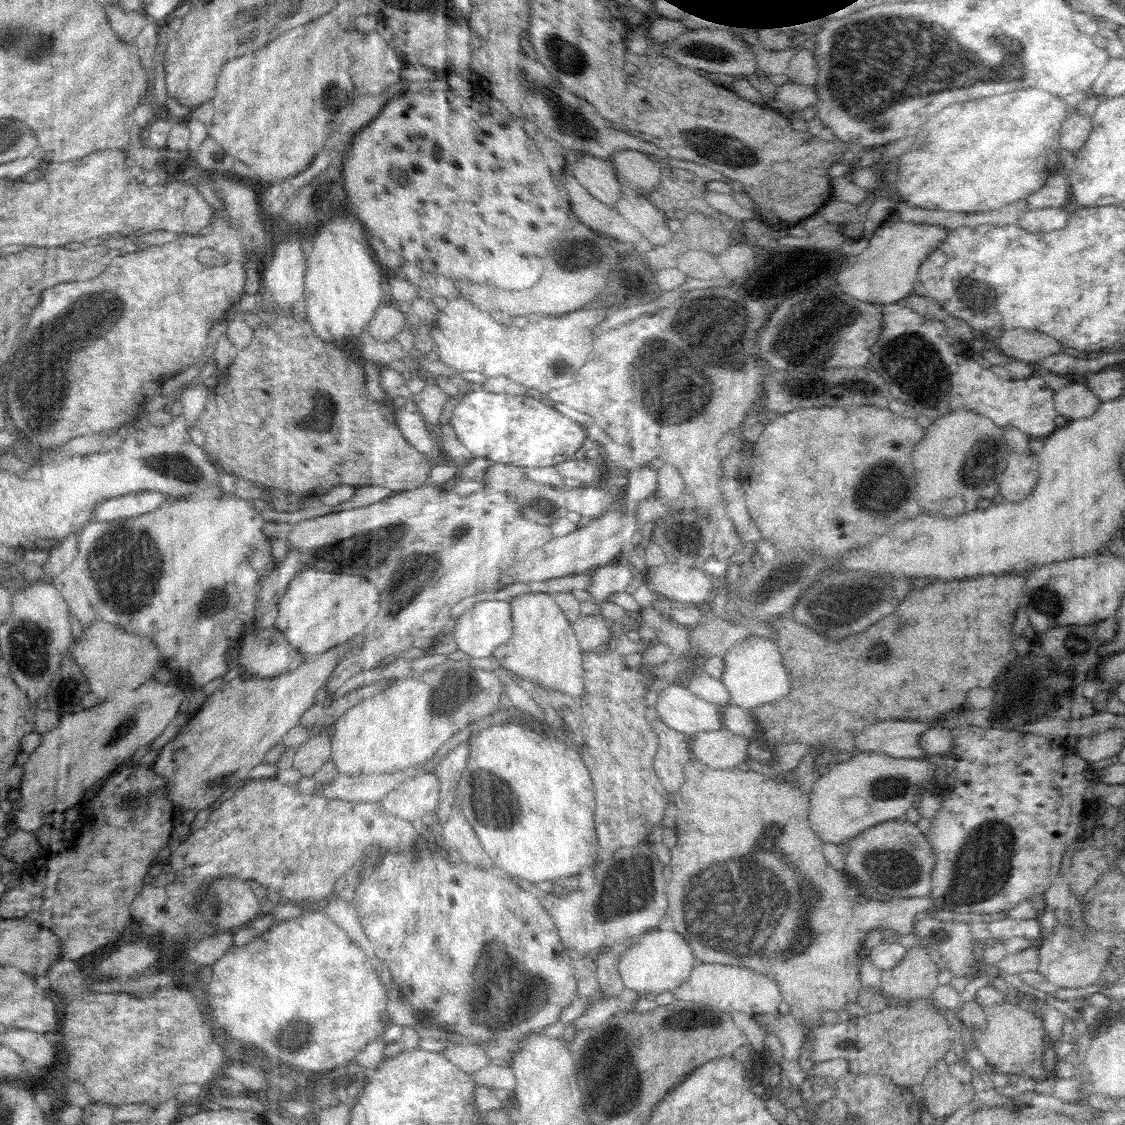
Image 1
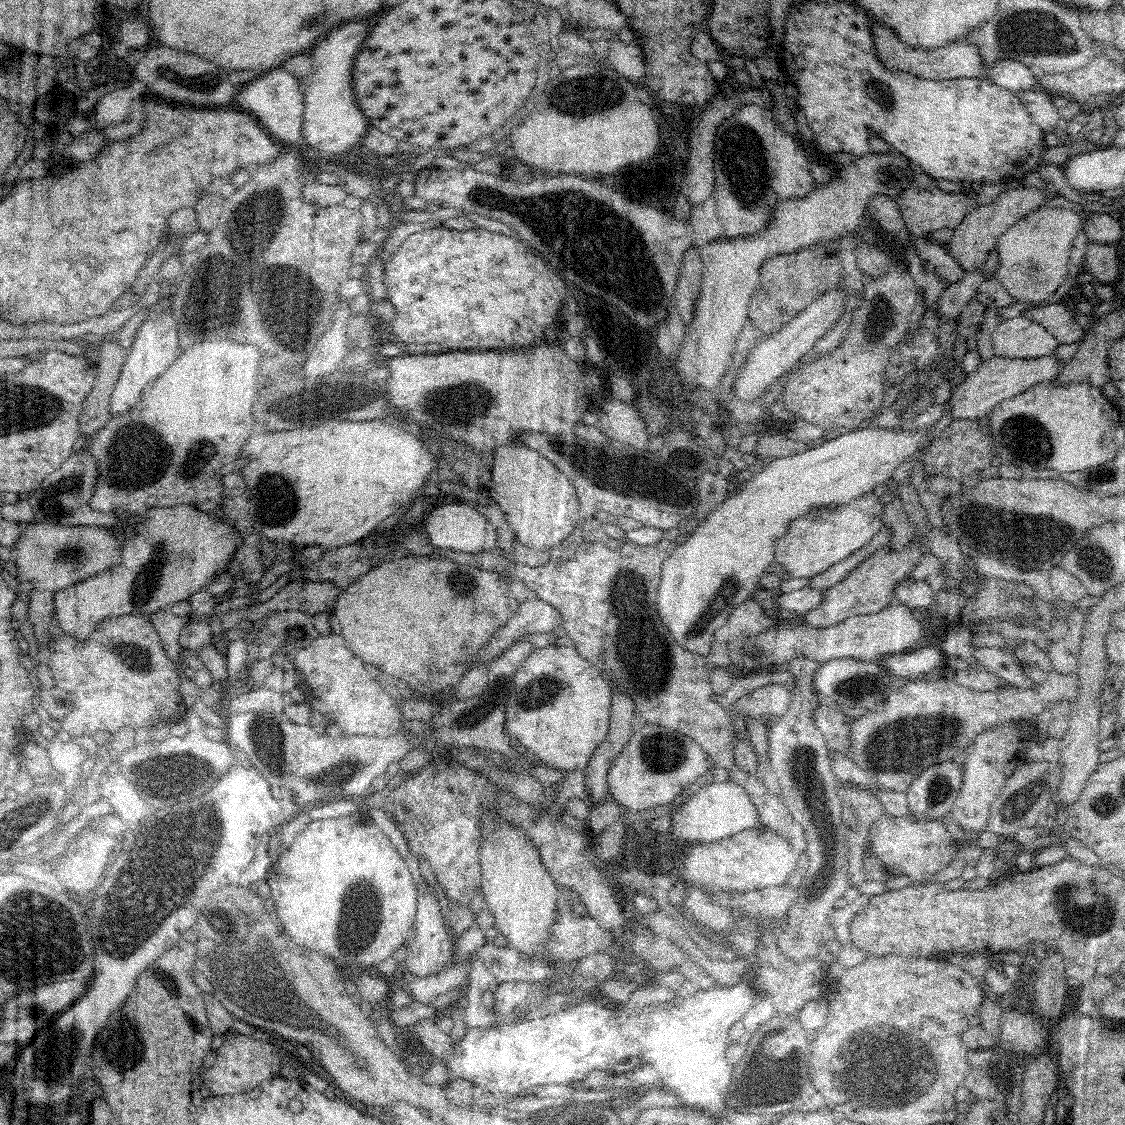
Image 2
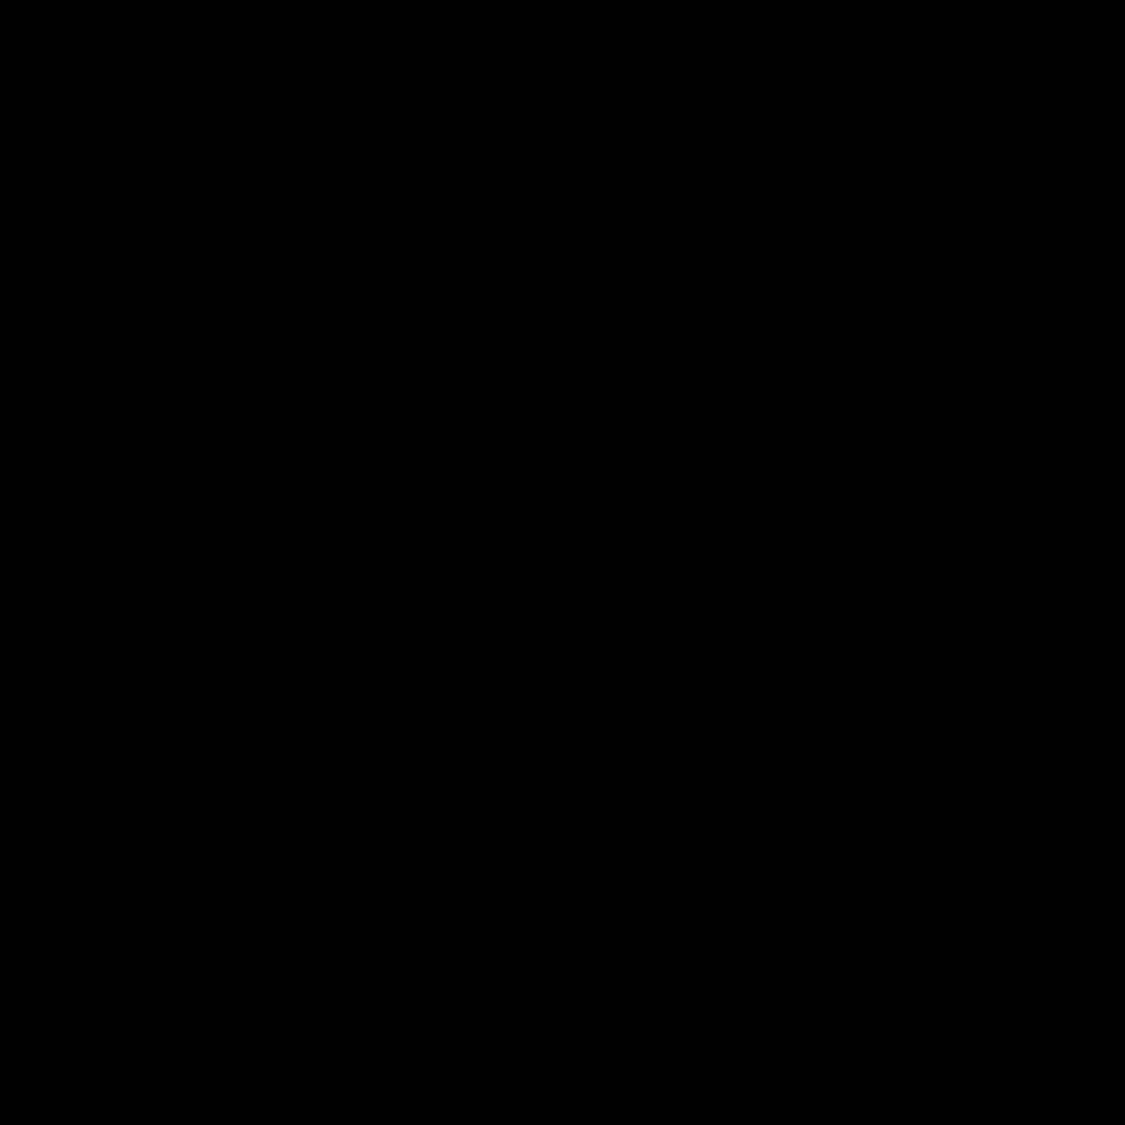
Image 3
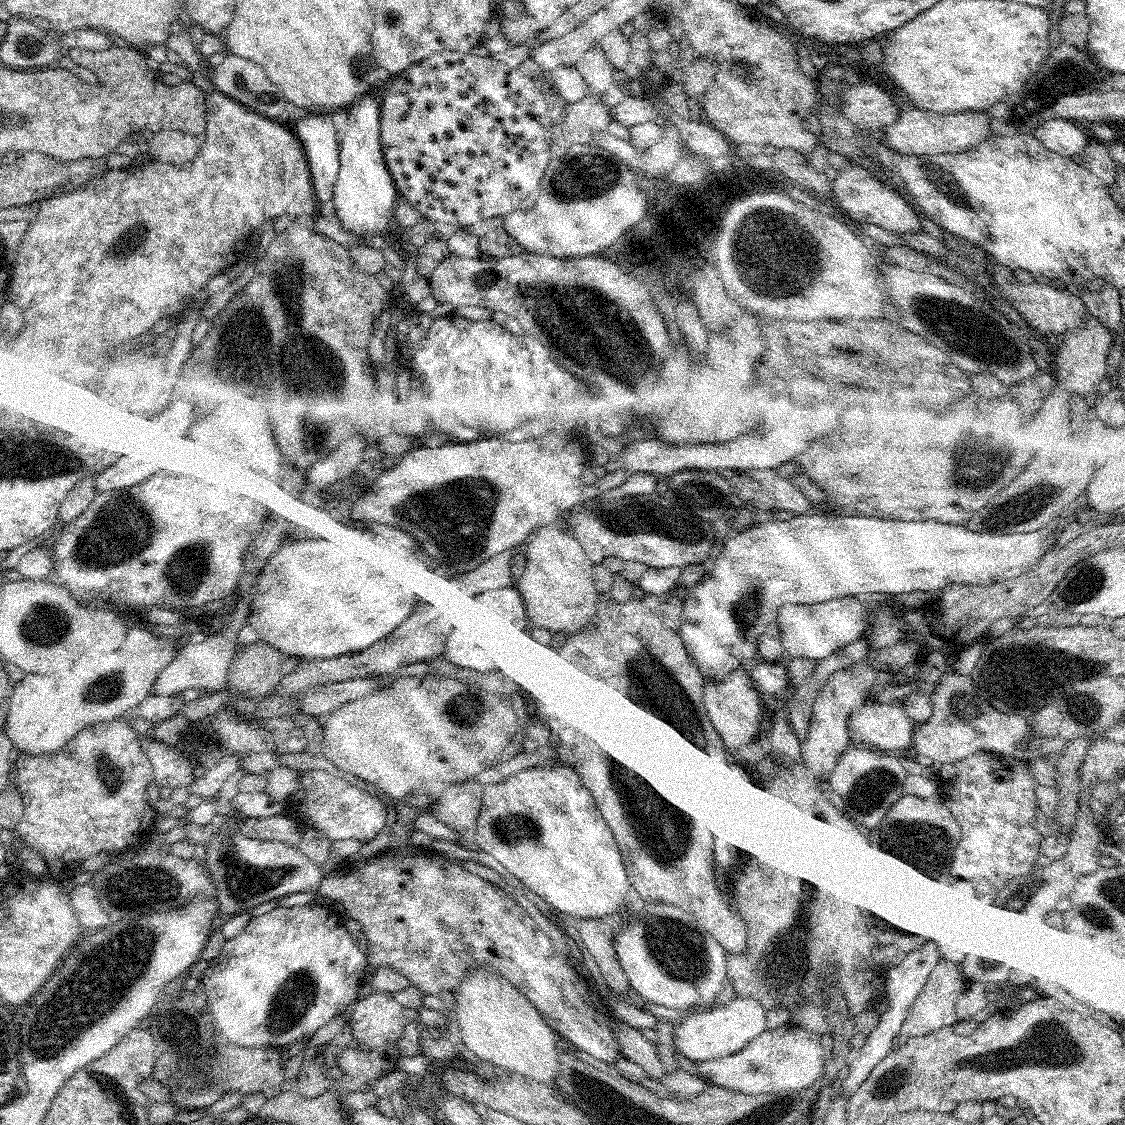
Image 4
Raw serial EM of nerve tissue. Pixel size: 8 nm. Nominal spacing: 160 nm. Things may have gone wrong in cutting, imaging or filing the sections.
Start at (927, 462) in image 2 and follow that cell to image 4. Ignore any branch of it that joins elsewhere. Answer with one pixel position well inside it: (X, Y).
(963, 613)

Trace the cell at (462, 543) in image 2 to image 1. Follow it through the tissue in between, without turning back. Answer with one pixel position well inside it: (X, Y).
(485, 624)

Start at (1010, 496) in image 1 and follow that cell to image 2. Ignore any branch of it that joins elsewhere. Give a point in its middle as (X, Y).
(1021, 338)

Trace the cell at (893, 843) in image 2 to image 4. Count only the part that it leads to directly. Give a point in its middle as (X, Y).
(934, 1007)

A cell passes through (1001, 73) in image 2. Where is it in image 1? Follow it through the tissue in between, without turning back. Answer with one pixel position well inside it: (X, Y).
(1046, 218)

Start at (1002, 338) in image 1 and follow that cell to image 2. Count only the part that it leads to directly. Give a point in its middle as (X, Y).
(927, 208)

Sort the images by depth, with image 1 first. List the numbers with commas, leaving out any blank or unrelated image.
1, 4, 2

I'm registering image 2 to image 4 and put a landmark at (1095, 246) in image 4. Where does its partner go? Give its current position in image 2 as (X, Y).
(1018, 180)

